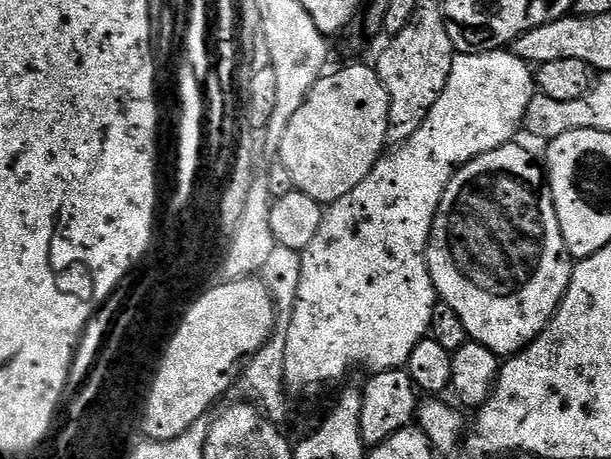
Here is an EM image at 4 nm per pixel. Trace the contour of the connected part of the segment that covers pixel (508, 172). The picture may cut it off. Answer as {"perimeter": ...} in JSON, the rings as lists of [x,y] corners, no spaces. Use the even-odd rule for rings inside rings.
{"perimeter":[[[511,142],[488,154],[480,154],[480,158],[468,162],[464,167],[455,171],[454,177],[448,182],[448,190],[444,190],[444,198],[440,202],[434,225],[430,231],[430,241],[426,247],[426,265],[434,283],[435,293],[440,297],[441,303],[452,306],[452,310],[460,314],[460,322],[464,322],[467,337],[473,343],[482,344],[488,350],[492,350],[500,358],[509,358],[514,353],[522,351],[546,329],[550,319],[562,305],[562,299],[570,285],[570,275],[574,273],[574,264],[569,250],[566,249],[564,238],[560,234],[560,222],[556,218],[548,177],[543,165],[539,161],[538,164],[534,161],[534,156],[528,149],[521,148],[518,142]]]}

